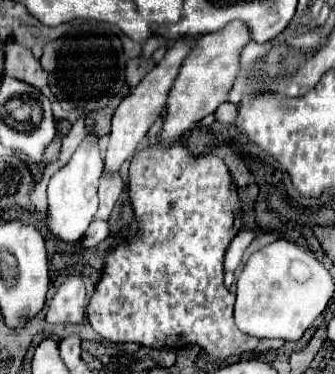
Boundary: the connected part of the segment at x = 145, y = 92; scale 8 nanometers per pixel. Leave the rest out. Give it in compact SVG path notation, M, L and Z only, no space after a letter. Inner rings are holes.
M180 38L180 40L176 40L174 46L166 52L164 60L136 88L132 88L130 94L116 108L116 112L112 116L112 132L110 132L110 142L108 142L108 152L106 152L106 164L104 164L104 170L108 174L112 174L112 176L118 174L120 164L126 158L130 158L138 150L138 146L144 142L146 132L150 130L150 126L154 124L154 120L164 110L164 104L168 100L168 90L172 88L172 82L176 80L178 70L182 66L182 60L190 52L192 44L194 44L194 38Z

